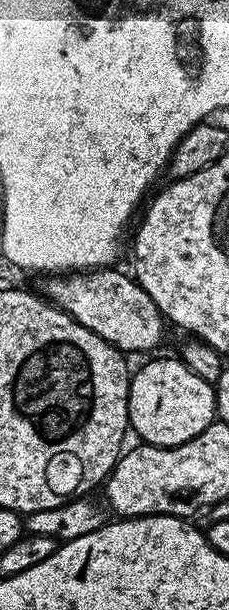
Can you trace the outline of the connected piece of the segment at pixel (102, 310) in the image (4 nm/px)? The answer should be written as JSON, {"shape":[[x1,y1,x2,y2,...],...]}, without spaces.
{"shape":[[116,267,94,268,83,272,71,272,68,274,53,274,48,277,49,280,43,289,44,295,48,297,57,307,63,309,75,322,87,326,99,338,103,338,111,346,115,346,122,354,129,352,149,352,161,340,161,335,167,329,167,321,161,312,155,306,151,294,143,290,141,285,128,271,116,272]]}

